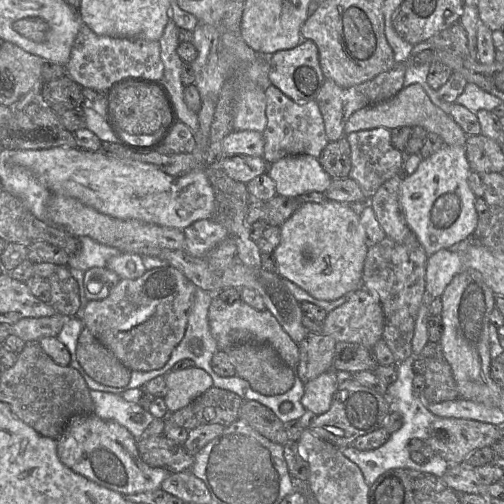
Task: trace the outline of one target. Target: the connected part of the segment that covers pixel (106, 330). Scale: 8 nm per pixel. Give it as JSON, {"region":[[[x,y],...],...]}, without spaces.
{"region":[[[173,266],[147,270],[137,279],[121,279],[103,300],[89,301],[83,322],[130,370],[157,370],[167,363],[185,335],[195,291],[196,286]]]}

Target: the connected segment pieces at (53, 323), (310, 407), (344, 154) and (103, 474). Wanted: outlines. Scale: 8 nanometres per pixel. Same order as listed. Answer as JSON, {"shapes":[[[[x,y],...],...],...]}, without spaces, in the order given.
{"shapes":[[[[56,315],[40,318],[23,318],[10,326],[10,334],[14,334],[25,342],[37,342],[44,337],[56,337],[63,328],[67,318]]],[[[334,369],[322,373],[304,384],[301,403],[314,416],[327,412],[339,385],[339,373]]],[[[346,137],[329,142],[322,151],[319,163],[333,178],[348,178],[351,171],[351,149]]],[[[94,413],[76,415],[69,420],[57,439],[57,455],[75,473],[122,495],[160,489],[162,482],[173,474],[148,466],[140,458],[137,439],[124,426],[103,420]]]]}

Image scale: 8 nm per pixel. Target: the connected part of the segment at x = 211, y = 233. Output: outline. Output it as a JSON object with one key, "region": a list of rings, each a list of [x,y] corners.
{"region":[[[202,219],[183,229],[185,241],[183,251],[204,258],[217,244],[229,238],[227,228],[212,219]]]}

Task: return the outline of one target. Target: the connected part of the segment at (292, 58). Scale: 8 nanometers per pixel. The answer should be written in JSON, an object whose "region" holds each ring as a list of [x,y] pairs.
{"region":[[[304,40],[298,46],[273,53],[269,81],[295,102],[315,100],[324,83],[316,44]]]}

